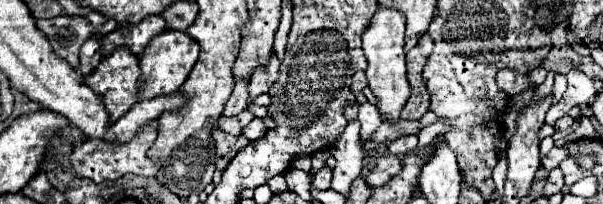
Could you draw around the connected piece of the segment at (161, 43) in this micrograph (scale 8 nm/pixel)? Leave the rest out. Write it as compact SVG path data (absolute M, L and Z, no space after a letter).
M163 31L151 39L151 43L145 47L143 57L139 59L141 77L143 77L143 89L139 89L139 101L171 95L179 91L179 87L189 77L195 61L199 57L199 45L181 31Z

